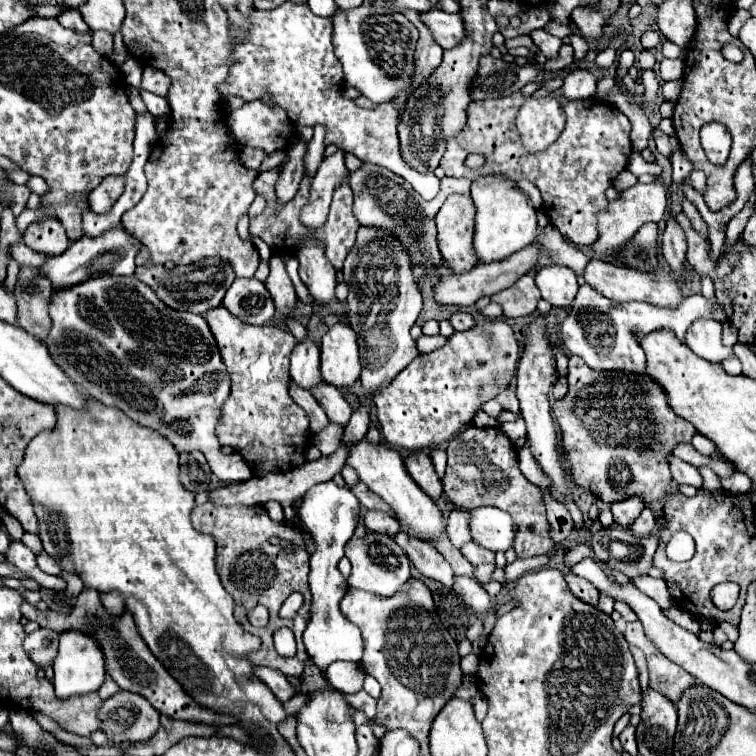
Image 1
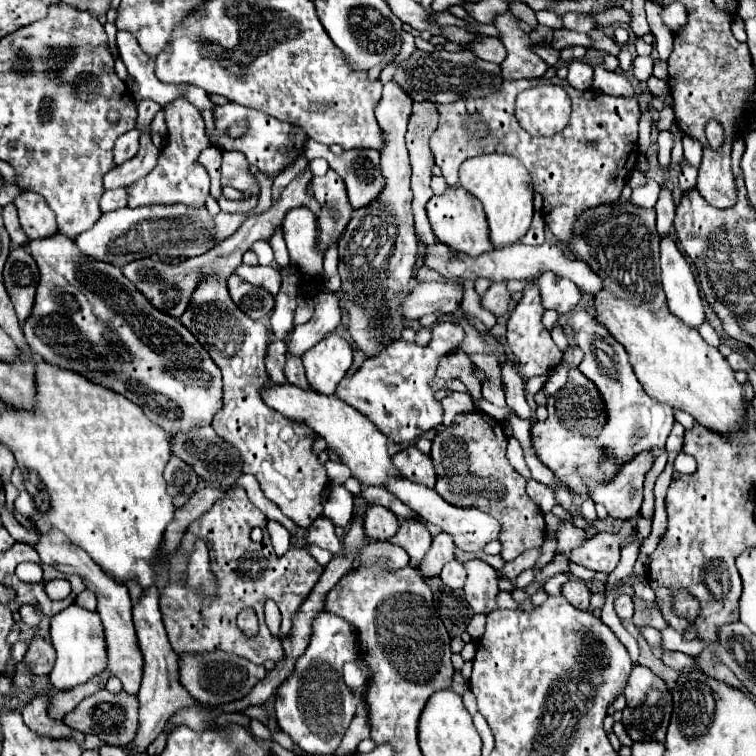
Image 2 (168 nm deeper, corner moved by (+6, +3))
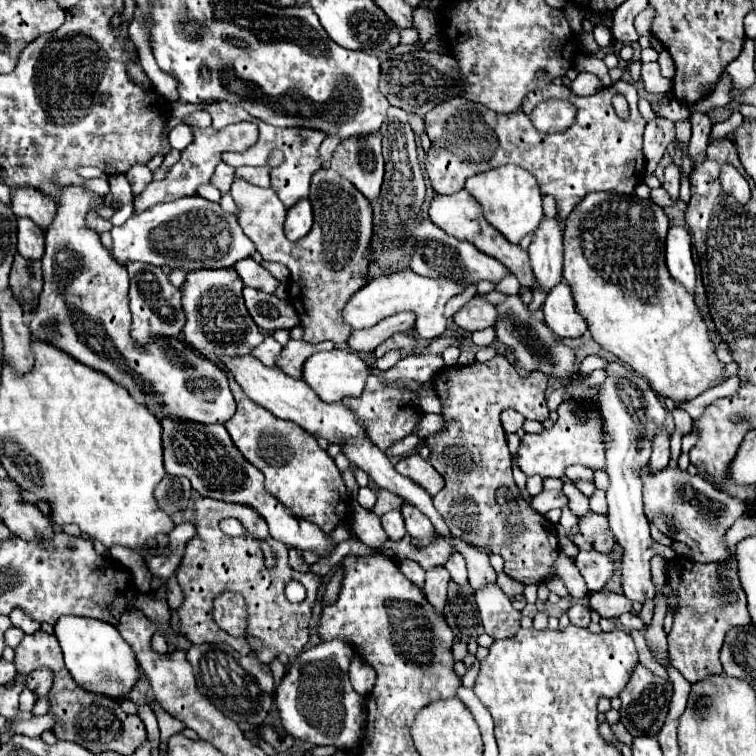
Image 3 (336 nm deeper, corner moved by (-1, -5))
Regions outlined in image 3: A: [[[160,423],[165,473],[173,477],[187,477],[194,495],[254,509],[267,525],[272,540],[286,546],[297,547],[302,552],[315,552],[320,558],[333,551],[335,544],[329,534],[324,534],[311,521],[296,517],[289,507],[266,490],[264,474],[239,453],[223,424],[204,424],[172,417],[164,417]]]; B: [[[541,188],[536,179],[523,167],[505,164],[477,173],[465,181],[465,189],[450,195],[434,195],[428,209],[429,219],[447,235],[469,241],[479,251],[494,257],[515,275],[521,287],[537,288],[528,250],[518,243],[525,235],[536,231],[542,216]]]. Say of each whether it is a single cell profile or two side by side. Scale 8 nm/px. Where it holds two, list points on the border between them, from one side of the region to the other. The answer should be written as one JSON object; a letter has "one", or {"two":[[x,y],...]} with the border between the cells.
{"A":"one","B":{"two":[[465,187],[479,204],[483,217],[512,243],[517,244]]}}

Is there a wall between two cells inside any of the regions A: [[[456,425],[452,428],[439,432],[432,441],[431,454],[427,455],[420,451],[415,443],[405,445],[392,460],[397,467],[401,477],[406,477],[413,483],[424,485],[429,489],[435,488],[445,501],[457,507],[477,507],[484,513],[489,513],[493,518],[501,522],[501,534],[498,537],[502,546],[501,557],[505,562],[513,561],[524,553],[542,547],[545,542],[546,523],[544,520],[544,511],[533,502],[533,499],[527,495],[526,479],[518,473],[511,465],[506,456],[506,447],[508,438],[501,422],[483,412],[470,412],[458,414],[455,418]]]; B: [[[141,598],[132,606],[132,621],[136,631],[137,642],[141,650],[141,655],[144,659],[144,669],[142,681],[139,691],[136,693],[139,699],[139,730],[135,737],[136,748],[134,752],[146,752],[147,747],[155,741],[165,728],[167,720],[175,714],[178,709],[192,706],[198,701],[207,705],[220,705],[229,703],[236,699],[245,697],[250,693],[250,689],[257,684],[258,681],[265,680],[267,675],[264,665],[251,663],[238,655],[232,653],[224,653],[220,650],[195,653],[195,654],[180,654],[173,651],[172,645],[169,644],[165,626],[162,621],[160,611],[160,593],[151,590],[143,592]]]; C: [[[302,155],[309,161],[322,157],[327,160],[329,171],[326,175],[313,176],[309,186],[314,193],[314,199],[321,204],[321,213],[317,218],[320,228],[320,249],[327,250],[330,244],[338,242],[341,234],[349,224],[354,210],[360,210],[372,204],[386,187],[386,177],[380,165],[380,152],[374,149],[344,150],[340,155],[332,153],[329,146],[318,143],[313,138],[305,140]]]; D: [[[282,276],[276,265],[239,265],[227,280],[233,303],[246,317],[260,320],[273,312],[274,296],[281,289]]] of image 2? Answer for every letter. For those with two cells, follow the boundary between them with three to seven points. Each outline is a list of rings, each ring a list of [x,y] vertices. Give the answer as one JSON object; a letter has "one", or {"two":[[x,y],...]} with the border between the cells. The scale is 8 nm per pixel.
{"A":{"two":[[430,455],[435,472],[434,487]]},"B":{"two":[[179,655],[178,681],[195,701]]},"C":{"two":[[330,169],[343,181],[349,206],[353,210]]},"D":{"two":[[236,273],[244,280],[261,286],[273,296]]}}

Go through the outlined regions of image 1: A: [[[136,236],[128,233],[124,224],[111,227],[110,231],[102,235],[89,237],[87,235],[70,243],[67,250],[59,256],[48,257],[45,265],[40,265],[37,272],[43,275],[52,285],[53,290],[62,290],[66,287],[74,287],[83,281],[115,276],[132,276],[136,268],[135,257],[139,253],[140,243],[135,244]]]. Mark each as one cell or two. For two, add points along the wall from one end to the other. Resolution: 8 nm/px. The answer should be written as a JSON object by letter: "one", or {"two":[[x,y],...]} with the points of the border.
{"A":"one"}

